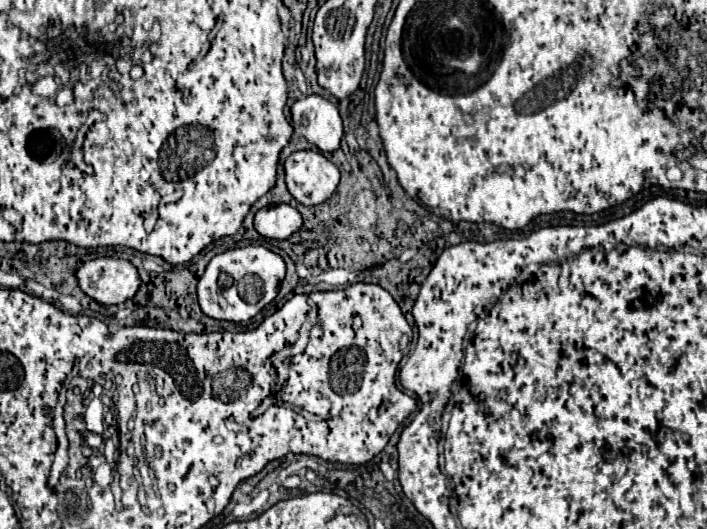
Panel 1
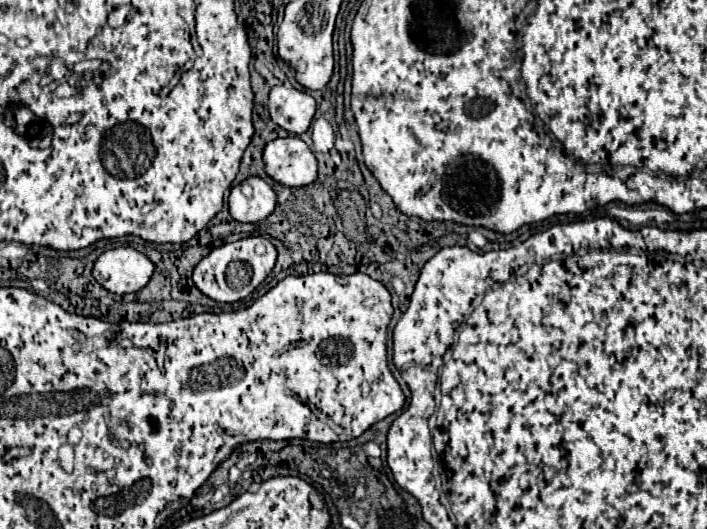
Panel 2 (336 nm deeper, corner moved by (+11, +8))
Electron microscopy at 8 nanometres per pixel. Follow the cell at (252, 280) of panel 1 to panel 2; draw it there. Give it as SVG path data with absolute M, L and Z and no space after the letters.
M263 236L243 238L243 240L223 244L219 248L211 250L195 266L193 282L205 296L209 296L217 302L237 302L237 300L249 296L267 278L267 274L275 266L275 260L277 260L277 250L267 238L263 238Z

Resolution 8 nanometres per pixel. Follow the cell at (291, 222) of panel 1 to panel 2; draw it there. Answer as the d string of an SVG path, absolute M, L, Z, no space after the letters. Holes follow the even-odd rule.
M259 176L247 178L243 184L233 186L229 194L229 212L237 222L259 222L267 218L277 204L273 188ZM245 186L251 190L245 194Z

